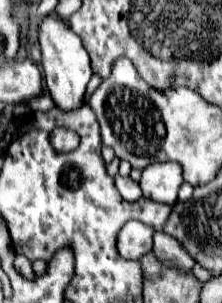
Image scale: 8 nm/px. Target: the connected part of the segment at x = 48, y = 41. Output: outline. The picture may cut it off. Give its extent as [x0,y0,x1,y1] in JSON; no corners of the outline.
[39,16,91,112]

